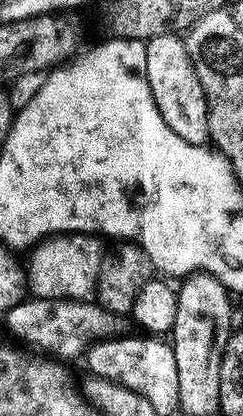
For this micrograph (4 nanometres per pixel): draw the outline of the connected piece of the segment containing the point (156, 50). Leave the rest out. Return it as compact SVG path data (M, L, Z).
M172 33L146 39L144 45L147 49L147 85L161 116L173 125L177 125L177 122L208 124L209 110L203 85L199 85L195 67L191 65L185 49L184 38L180 34Z

